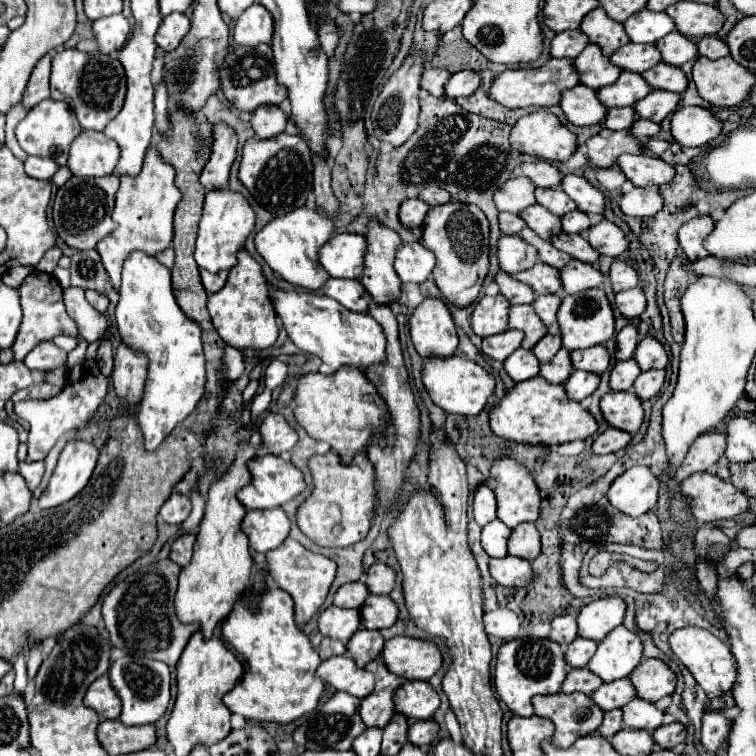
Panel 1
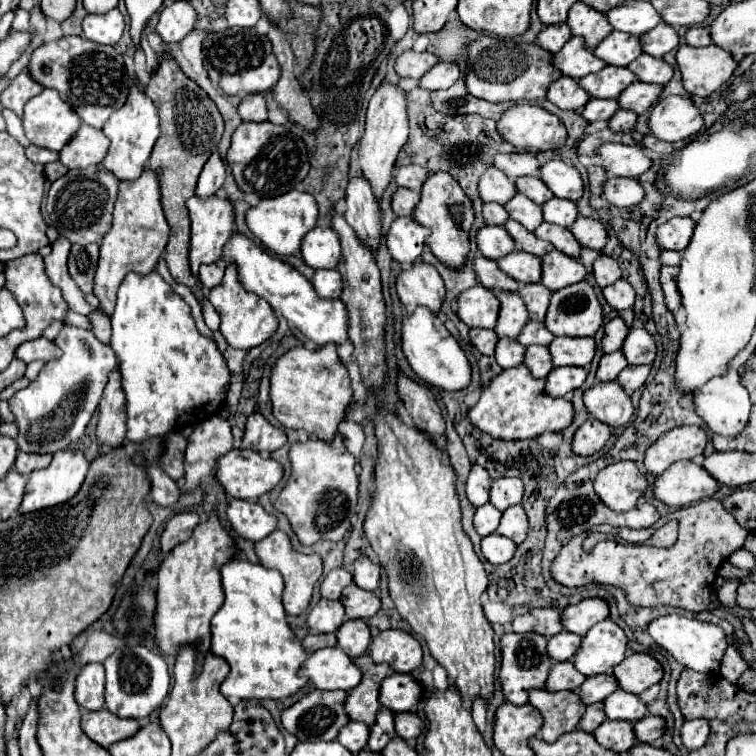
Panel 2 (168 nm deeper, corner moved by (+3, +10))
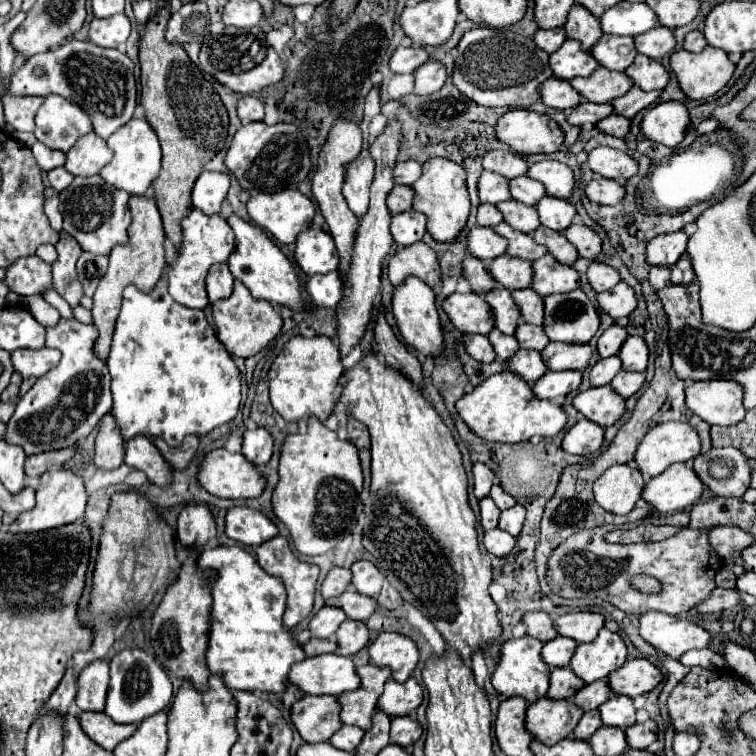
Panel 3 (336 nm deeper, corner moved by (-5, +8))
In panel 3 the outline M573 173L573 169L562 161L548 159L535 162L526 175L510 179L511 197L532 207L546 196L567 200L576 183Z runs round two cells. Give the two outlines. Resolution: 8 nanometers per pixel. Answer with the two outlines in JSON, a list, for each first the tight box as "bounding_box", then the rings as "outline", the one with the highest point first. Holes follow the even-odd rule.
[{"bounding_box":[526,159,576,200],"outline":[[[548,159],[531,164],[526,175],[543,184],[547,196],[567,200],[571,197],[576,183],[573,173],[573,169],[562,161]]]},{"bounding_box":[509,175,547,207],"outline":[[[528,175],[510,179],[509,190],[513,199],[532,207],[536,207],[536,204],[547,196],[544,185]]]}]

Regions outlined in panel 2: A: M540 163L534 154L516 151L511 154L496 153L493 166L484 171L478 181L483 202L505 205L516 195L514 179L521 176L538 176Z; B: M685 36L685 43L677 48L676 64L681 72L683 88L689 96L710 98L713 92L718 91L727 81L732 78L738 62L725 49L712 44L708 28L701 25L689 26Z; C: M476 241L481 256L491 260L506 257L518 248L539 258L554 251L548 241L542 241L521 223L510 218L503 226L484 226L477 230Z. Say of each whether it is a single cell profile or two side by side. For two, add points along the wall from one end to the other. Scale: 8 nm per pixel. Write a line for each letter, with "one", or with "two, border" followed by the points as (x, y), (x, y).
A: two, border (493, 166), (496, 166), (513, 181)
B: two, border (684, 44), (698, 47), (712, 44)
C: two, border (502, 226), (510, 237), (518, 247)

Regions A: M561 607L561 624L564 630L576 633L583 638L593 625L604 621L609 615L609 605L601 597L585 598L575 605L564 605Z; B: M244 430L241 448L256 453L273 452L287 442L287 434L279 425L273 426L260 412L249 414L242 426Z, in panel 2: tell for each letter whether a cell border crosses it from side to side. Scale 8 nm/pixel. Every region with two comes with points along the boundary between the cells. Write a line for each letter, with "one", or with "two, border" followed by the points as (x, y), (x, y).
A: one
B: one

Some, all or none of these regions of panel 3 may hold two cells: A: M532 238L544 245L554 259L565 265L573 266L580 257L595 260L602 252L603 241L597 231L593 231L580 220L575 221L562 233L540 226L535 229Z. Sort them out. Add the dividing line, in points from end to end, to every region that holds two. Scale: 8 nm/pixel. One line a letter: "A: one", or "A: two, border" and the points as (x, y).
A: two, border (564, 232), (564, 236), (580, 256)

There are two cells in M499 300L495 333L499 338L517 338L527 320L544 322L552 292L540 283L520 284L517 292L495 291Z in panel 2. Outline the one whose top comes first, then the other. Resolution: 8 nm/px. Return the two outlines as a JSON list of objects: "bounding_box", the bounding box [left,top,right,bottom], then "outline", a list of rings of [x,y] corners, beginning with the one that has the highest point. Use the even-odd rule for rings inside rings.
[{"bounding_box":[517,283,552,322],"outline":[[[540,283],[520,284],[517,290],[529,313],[529,320],[544,322],[552,292]]]},{"bounding_box":[494,290,529,339],"outline":[[[501,290],[494,293],[500,304],[498,319],[494,328],[495,333],[499,338],[515,339],[529,320],[526,306],[517,292]]]}]

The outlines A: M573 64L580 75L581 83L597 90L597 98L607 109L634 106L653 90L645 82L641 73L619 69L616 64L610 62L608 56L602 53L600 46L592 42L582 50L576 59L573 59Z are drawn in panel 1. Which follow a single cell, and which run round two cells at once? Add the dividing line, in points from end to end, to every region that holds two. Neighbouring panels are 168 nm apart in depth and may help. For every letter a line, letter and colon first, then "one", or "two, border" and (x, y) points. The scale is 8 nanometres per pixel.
A: two, border (622, 70), (614, 82), (597, 90)

